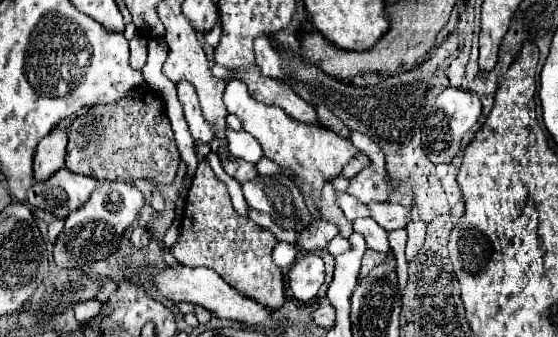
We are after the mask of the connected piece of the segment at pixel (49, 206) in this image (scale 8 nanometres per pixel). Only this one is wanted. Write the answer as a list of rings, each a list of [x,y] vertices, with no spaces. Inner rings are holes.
[[[66,168],[58,170],[42,184],[32,184],[28,190],[28,202],[58,218],[66,218],[70,212],[82,208],[96,188],[96,178],[84,174],[72,174]]]

